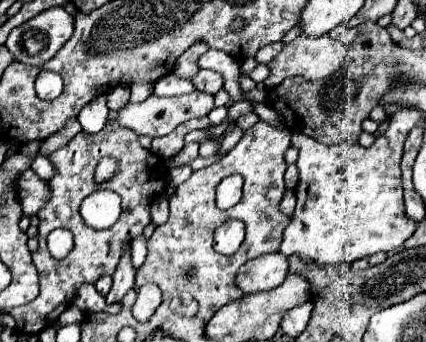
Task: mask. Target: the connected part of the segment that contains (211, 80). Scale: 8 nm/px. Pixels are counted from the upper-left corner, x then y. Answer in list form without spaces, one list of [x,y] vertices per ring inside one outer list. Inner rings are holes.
[[[207,69],[195,73],[193,77],[189,77],[189,81],[193,83],[193,87],[197,91],[209,93],[209,95],[215,95],[223,87],[223,77],[219,73],[215,73],[215,71],[207,71]]]

